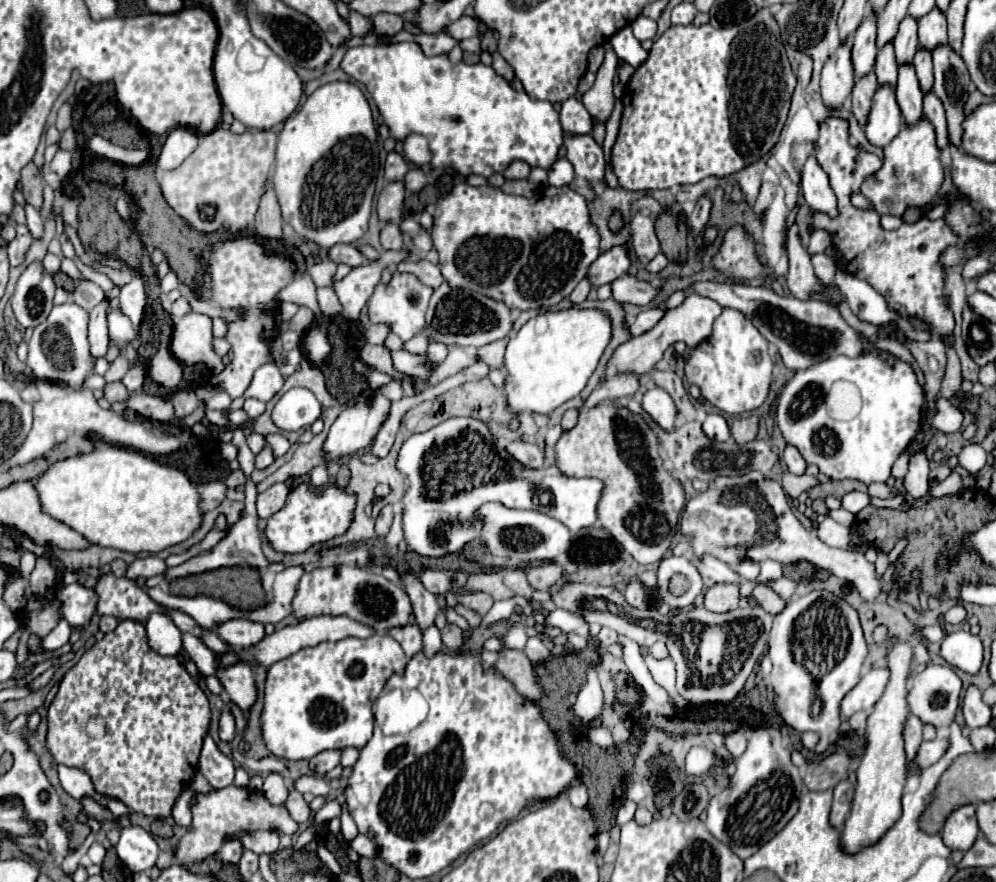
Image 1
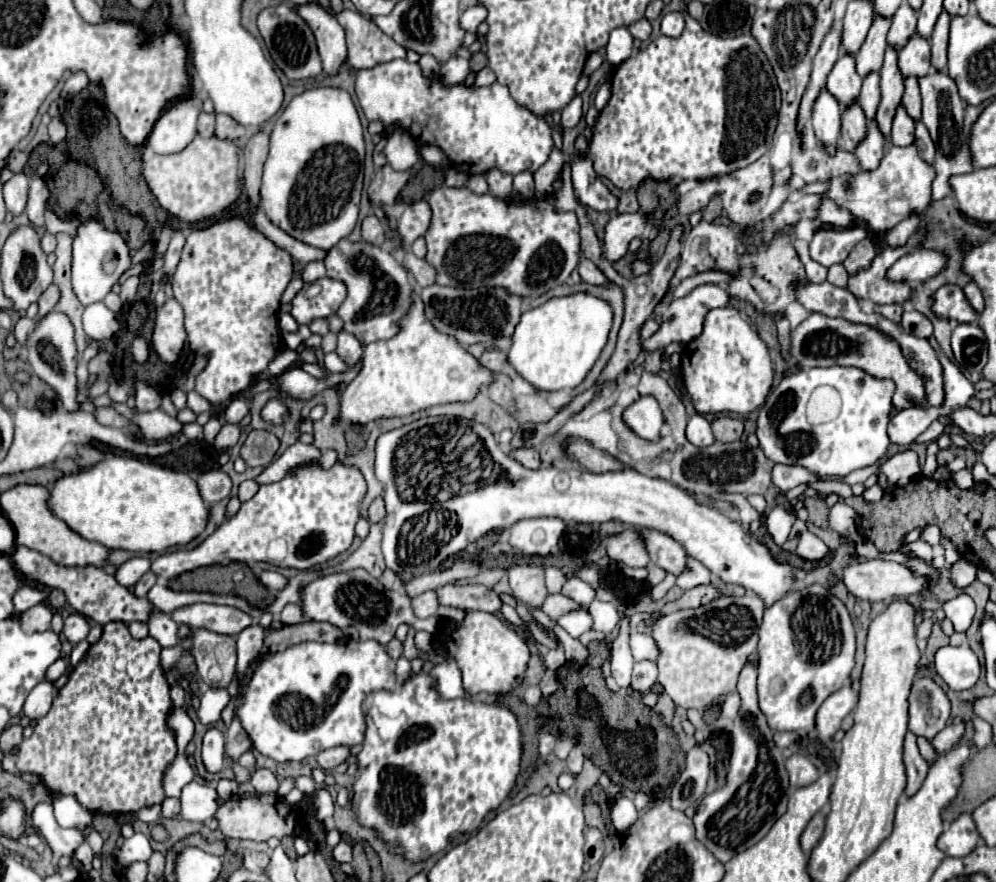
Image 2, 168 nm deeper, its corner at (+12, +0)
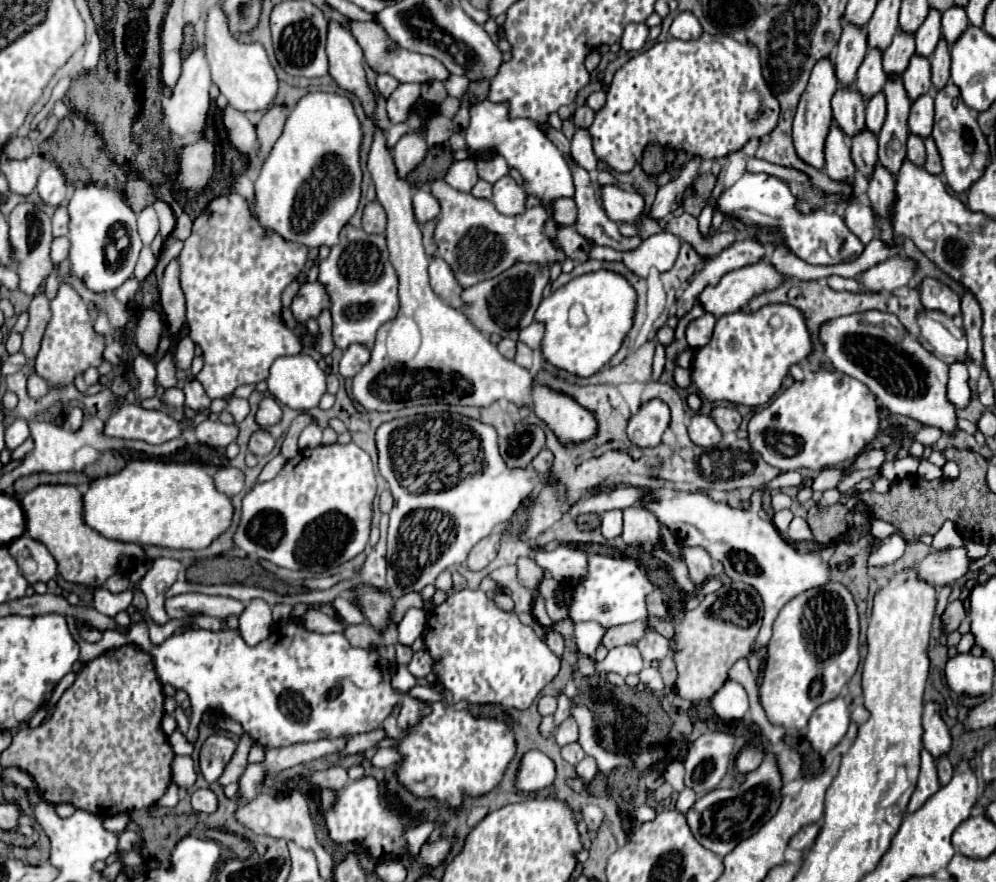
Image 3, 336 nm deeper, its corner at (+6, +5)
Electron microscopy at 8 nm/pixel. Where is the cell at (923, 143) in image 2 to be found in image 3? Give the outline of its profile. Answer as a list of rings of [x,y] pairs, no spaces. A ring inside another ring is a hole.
[[[924,137],[924,145],[926,145],[926,171],[940,175],[942,173],[942,163],[940,163],[940,155],[936,149],[936,143],[932,137]]]

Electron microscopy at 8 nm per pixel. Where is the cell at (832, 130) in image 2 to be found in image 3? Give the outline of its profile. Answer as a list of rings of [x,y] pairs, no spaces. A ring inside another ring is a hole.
[[[832,123],[830,131],[826,135],[826,145],[824,145],[824,157],[826,157],[824,171],[830,179],[854,181],[856,167],[854,167],[852,157],[850,157],[848,141],[844,141],[844,139],[846,139],[844,131],[836,123]]]

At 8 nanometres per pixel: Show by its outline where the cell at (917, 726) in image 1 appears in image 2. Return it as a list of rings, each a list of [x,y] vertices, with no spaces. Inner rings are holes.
[[[908,732],[904,740],[904,764],[906,764],[906,776],[908,776],[904,796],[914,796],[914,792],[918,792],[918,788],[922,786],[922,780],[926,778],[930,764],[920,756],[916,746],[916,736],[912,732]]]

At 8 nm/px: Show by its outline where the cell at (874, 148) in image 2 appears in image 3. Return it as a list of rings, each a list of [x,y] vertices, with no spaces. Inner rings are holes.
[[[876,163],[868,183],[868,197],[878,217],[878,227],[880,227],[878,235],[886,243],[894,241],[894,231],[892,227],[888,227],[888,207],[892,207],[892,187],[894,187],[892,173],[882,163]]]

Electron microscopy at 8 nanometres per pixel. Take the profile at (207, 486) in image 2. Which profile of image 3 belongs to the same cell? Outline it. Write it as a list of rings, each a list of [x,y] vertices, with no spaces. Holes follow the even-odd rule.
[[[220,467],[212,479],[216,489],[228,497],[234,497],[244,487],[244,473],[236,467]]]

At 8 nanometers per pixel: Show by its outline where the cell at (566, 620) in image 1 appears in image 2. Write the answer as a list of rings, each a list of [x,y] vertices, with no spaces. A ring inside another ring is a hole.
[[[570,612],[564,614],[560,618],[560,626],[572,636],[572,638],[580,638],[584,632],[588,632],[588,612]]]

